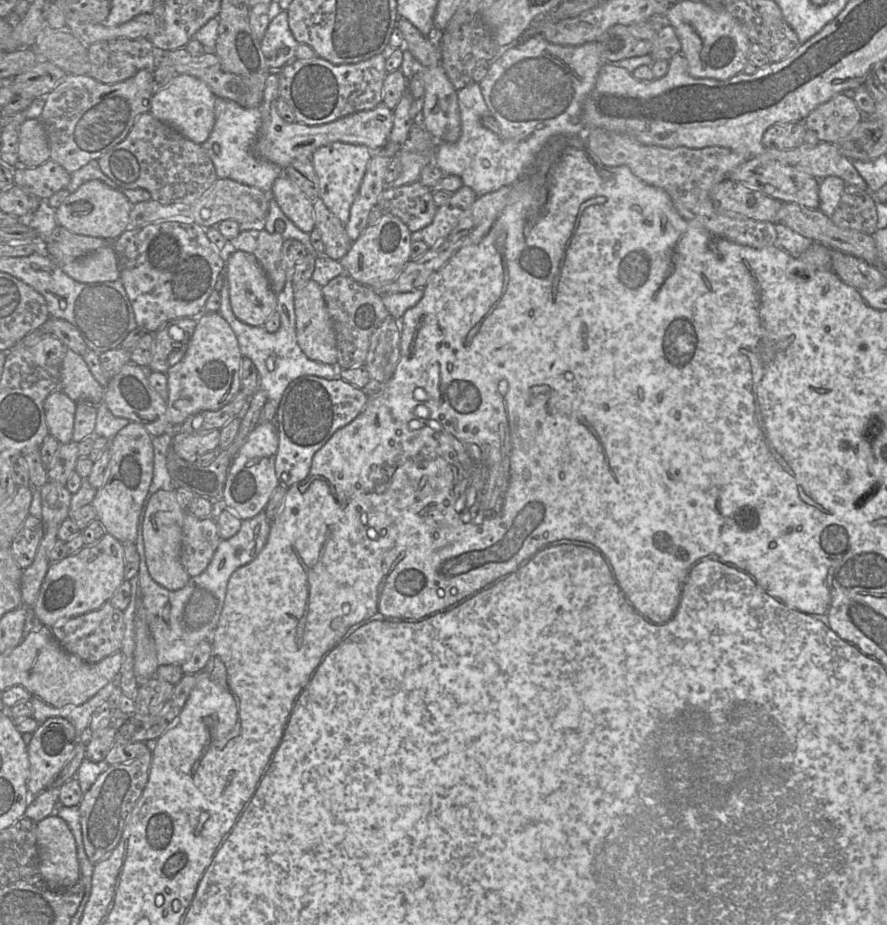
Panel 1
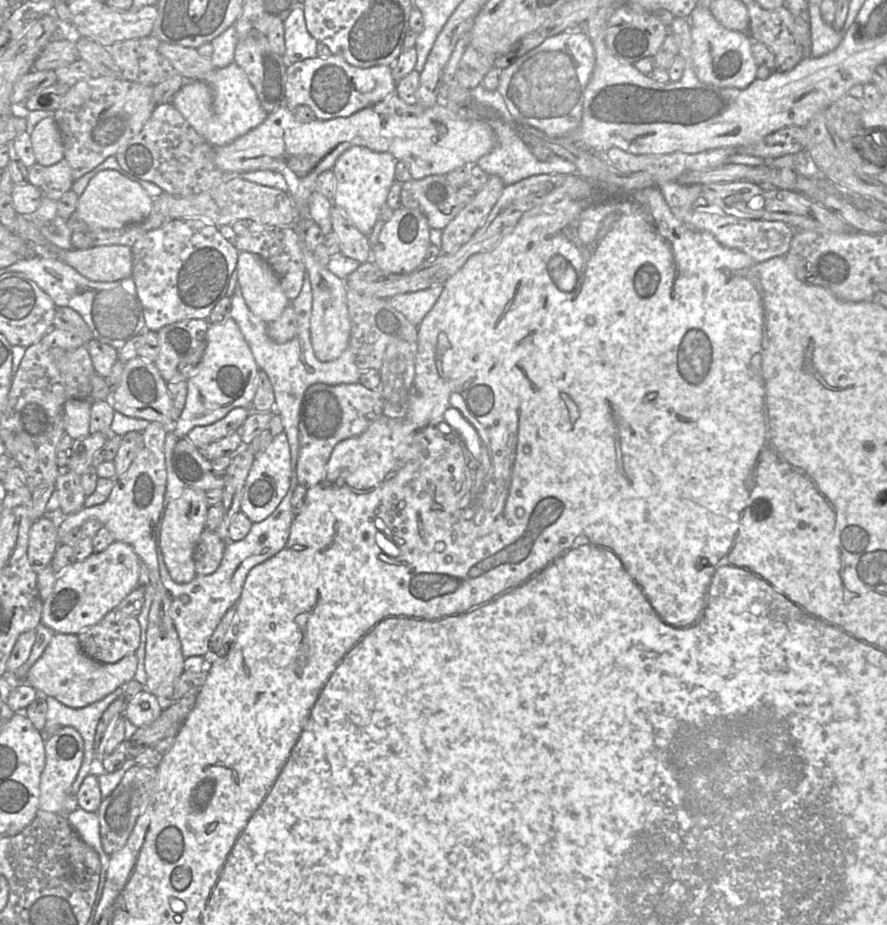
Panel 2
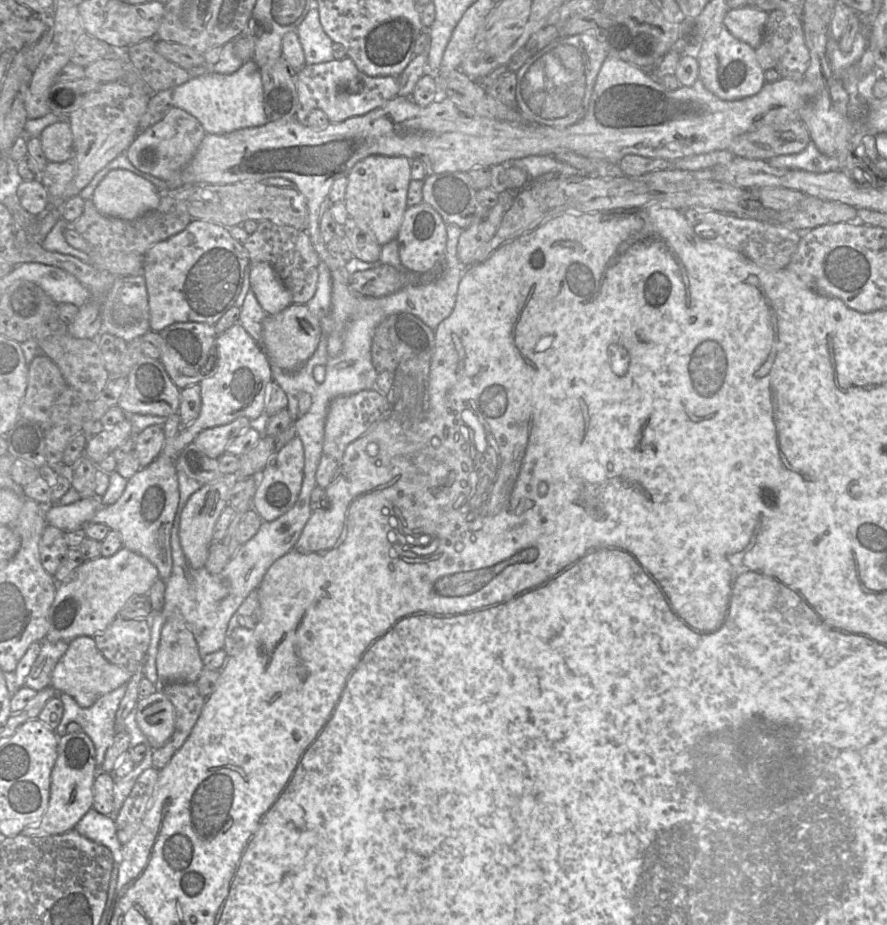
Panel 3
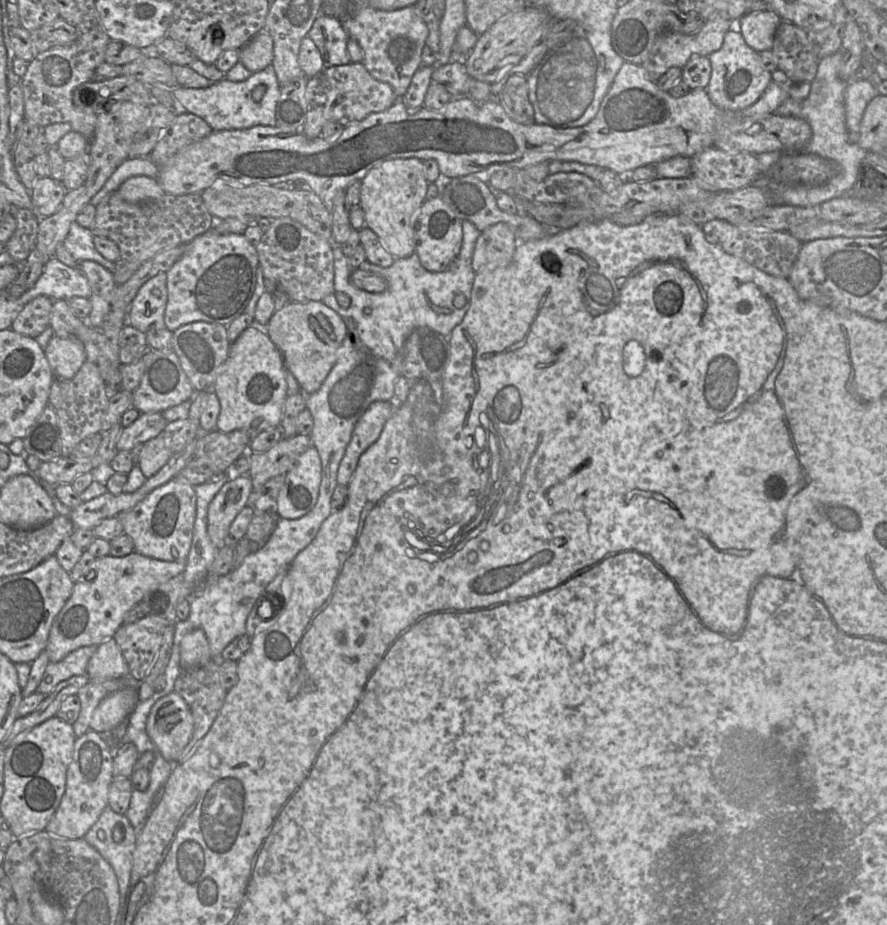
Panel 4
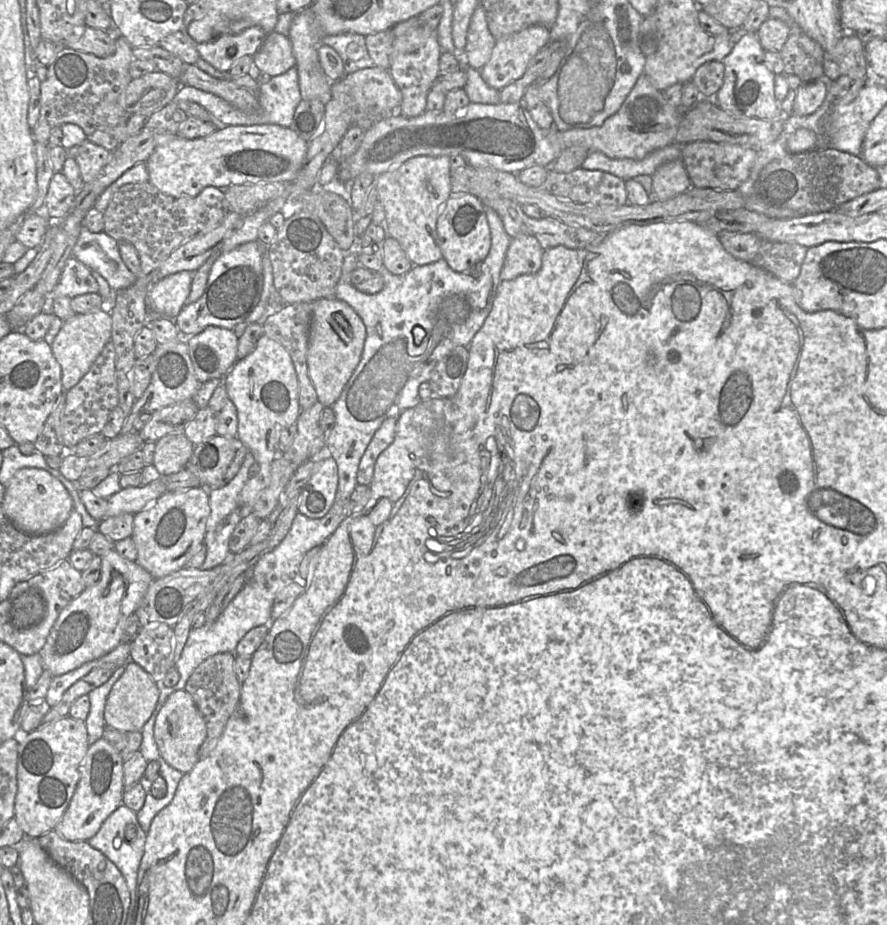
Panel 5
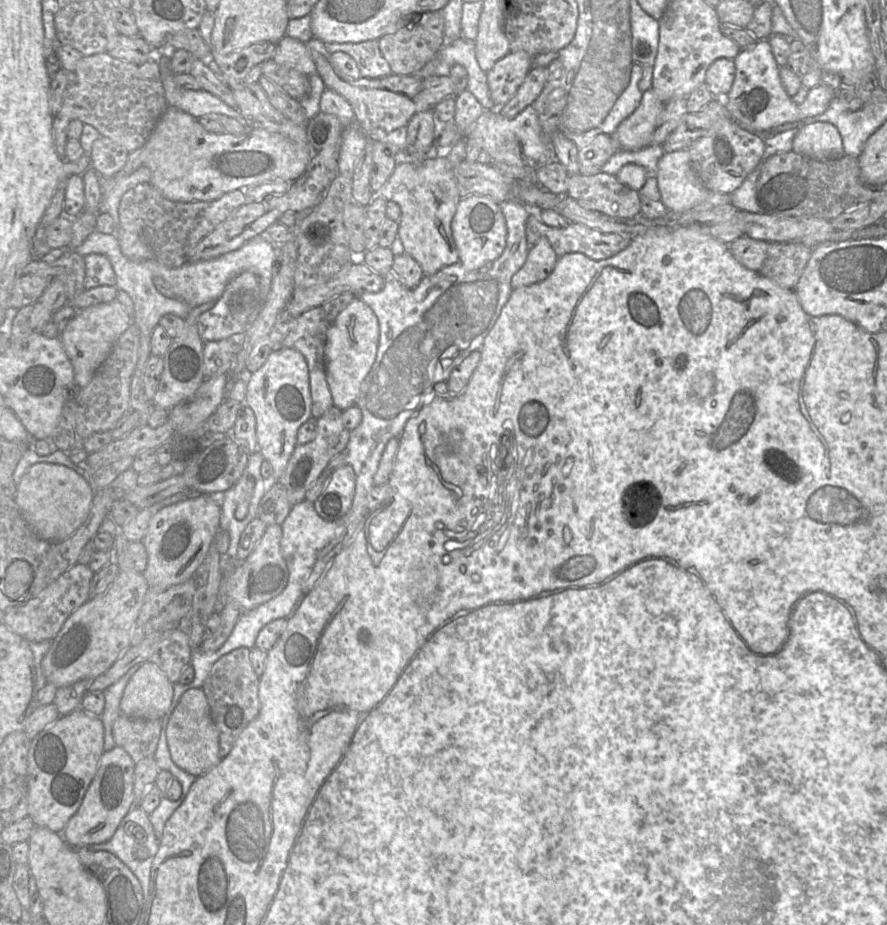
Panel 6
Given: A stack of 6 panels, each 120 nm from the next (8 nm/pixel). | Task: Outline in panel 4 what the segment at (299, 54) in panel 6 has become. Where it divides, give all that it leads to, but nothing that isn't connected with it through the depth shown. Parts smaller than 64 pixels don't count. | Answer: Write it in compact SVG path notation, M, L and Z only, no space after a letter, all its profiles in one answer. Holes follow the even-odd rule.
M261 32L239 49L239 61L252 73L271 66L273 61L273 39Z

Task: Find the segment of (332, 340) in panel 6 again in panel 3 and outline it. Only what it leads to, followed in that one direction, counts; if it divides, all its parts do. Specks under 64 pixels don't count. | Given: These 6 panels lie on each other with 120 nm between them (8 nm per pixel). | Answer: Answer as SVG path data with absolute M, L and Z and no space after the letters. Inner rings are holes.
M292 303L280 313L268 315L263 322L264 351L272 364L286 372L297 371L309 360L318 346L321 335L320 322L306 305Z

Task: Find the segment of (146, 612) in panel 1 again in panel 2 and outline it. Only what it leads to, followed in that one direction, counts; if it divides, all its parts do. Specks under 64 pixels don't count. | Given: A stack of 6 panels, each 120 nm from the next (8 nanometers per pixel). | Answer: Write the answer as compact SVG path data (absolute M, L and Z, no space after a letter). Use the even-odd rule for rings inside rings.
M297 479L295 489L293 498L290 488L288 494L269 517L253 523L245 538L225 545L222 561L214 573L196 575L188 583L177 583L172 580L165 562L160 558L161 583L166 592L161 601L161 615L162 618L169 620L171 625L173 621L185 658L206 654L211 635L227 611L234 607L240 598L250 570L274 557L286 546L294 518L306 495L306 487L297 483Z

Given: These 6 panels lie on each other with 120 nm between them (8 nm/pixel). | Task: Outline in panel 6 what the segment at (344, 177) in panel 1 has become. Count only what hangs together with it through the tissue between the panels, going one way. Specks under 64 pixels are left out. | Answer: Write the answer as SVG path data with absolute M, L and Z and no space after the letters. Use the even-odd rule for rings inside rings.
M448 149L423 161L400 162L381 187L379 194L395 202L401 209L398 237L404 253L421 266L424 276L433 275L445 266L459 261L459 254L452 236L451 222L461 199Z

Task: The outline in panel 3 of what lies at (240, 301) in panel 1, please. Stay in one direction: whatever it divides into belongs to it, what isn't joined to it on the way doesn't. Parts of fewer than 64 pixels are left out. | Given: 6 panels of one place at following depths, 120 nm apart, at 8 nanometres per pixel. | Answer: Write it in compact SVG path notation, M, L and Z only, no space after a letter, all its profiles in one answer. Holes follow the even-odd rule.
M250 262L250 288L267 315L280 313L292 302L290 291L267 262Z

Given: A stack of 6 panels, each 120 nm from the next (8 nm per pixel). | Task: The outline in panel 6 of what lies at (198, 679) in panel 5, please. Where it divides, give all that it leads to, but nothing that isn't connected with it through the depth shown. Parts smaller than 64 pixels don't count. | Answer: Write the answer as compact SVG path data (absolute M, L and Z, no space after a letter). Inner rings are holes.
M240 647L220 657L213 664L201 687L207 697L211 717L219 732L221 758L227 756L242 730L259 714L260 677L252 667L250 651L249 648Z

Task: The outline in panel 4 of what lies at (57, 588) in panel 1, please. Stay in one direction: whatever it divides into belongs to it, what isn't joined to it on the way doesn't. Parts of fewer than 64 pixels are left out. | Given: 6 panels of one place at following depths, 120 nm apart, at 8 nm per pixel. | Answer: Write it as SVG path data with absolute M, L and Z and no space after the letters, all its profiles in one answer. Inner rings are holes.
M136 551L122 557L96 558L91 563L91 570L96 572L94 579L75 582L70 597L53 620L44 649L49 661L58 662L80 647L98 646L113 638L124 615L142 601L148 590L181 575L185 567L185 562L161 561Z

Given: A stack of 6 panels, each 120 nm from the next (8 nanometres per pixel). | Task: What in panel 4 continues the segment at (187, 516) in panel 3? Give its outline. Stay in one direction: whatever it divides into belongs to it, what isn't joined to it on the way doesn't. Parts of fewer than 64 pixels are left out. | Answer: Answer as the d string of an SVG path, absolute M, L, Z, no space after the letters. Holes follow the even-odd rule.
M244 474L226 482L210 502L207 511L207 530L216 547L225 546L226 531L239 512L248 506L252 490L252 479Z

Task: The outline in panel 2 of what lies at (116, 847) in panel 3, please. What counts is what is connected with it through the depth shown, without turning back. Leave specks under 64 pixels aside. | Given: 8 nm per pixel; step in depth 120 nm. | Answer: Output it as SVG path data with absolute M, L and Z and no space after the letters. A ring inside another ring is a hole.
M77 808L76 810L67 814L66 818L71 827L80 836L80 838L100 855L104 877L104 872L109 856L107 856L102 849L97 814L94 812L85 811L81 808Z

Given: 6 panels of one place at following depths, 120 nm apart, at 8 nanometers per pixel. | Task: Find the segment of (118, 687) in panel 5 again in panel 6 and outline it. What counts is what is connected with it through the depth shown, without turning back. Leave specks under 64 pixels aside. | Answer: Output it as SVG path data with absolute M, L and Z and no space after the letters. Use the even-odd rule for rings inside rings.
M142 663L128 681L121 701L121 715L159 720L168 715L173 701L174 684L154 663Z

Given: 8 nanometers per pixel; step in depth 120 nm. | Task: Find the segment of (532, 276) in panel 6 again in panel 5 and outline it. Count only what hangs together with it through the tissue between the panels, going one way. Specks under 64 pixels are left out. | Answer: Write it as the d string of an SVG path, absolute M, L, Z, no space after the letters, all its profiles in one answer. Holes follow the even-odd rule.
M517 235L512 238L500 274L501 281L536 273L541 268L543 252L534 236Z

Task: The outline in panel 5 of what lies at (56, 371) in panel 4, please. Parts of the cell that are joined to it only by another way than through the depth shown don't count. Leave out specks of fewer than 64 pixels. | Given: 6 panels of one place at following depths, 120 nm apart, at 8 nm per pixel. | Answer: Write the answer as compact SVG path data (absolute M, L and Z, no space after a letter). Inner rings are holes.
M99 308L86 314L73 314L64 321L51 343L54 357L61 366L61 380L64 391L74 387L88 372L95 359L111 337L112 320L109 312Z

